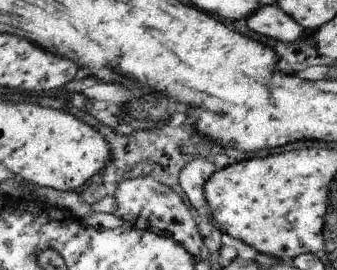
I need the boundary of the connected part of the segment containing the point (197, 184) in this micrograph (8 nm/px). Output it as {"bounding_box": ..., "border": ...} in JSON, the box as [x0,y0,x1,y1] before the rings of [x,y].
{"bounding_box":[180,158,216,215],"border":[[[200,158],[192,160],[184,166],[180,174],[180,186],[182,186],[189,200],[200,213],[209,215],[209,204],[205,197],[205,184],[210,180],[210,176],[216,172],[216,166],[212,162],[213,158]]]}

